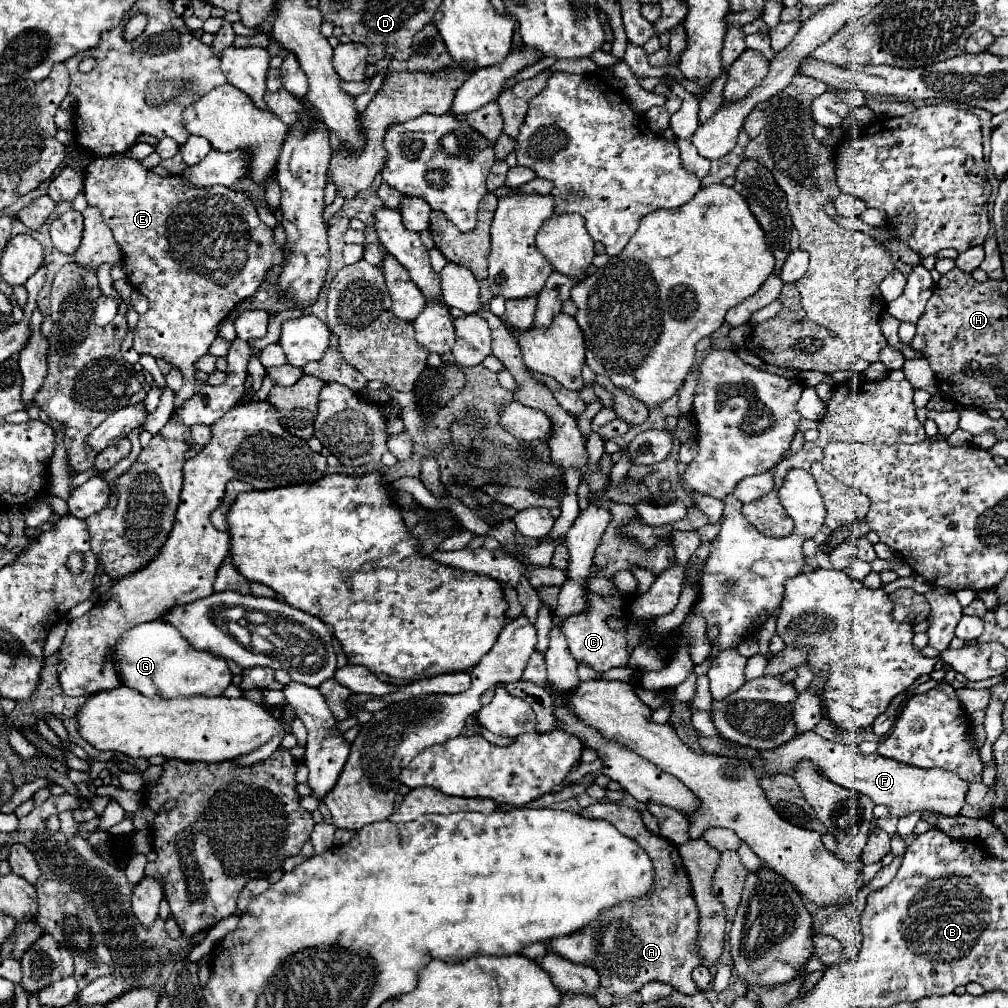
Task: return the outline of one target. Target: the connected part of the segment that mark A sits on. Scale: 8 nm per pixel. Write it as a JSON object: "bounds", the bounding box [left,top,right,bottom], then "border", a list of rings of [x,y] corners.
{"bounds":[549,804,701,996],"border":[[[593,804],[583,808],[581,814],[609,820],[621,834],[633,838],[649,854],[655,868],[653,894],[641,902],[627,902],[603,910],[597,920],[585,926],[585,930],[573,936],[553,938],[549,948],[567,960],[595,968],[601,976],[601,986],[611,996],[635,994],[643,984],[653,980],[671,984],[681,994],[699,992],[691,980],[693,968],[701,964],[701,956],[697,956],[699,910],[677,846],[661,836],[651,834],[643,824],[641,814],[633,808],[617,804]]]}

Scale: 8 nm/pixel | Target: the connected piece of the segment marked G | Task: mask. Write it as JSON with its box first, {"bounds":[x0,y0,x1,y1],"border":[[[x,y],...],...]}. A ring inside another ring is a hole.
{"bounds":[113,622,231,698],"border":[[[145,622],[121,634],[113,654],[117,670],[125,686],[147,698],[189,698],[189,696],[221,696],[231,686],[231,672],[223,658],[195,650],[169,622]]]}

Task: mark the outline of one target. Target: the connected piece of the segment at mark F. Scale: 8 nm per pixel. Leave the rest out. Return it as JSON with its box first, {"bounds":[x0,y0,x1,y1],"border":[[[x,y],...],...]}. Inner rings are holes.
{"bounds":[699,732,969,818],"border":[[[815,732],[799,734],[793,740],[785,742],[779,748],[773,748],[773,750],[753,750],[753,748],[741,748],[737,744],[731,750],[727,750],[725,740],[721,736],[719,738],[699,736],[699,744],[705,752],[711,752],[711,754],[727,754],[727,756],[739,756],[739,758],[763,756],[769,760],[767,772],[789,774],[799,760],[811,760],[831,782],[841,784],[853,792],[869,796],[875,804],[887,806],[889,816],[897,816],[897,818],[903,818],[917,810],[939,812],[945,816],[959,816],[959,812],[967,800],[967,790],[969,790],[969,782],[961,780],[959,776],[955,776],[947,770],[941,770],[941,768],[921,770],[921,768],[915,768],[909,764],[901,764],[897,760],[883,758],[879,754],[865,756],[865,754],[861,754],[861,750],[857,746],[831,742],[831,740],[817,736]]]}

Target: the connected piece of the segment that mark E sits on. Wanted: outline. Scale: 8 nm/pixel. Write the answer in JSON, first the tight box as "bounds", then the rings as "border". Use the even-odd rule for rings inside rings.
{"bounds":[83,156,281,406],"border":[[[119,156],[93,160],[85,172],[83,192],[87,204],[101,212],[103,222],[121,246],[127,280],[149,300],[149,310],[139,316],[135,326],[135,350],[163,358],[183,372],[185,384],[175,398],[175,406],[181,406],[195,394],[195,360],[207,354],[211,342],[217,338],[219,322],[233,306],[259,288],[271,266],[281,264],[281,246],[275,246],[273,230],[261,222],[255,206],[241,192],[227,186],[189,188],[179,176],[161,178],[135,160]]]}

